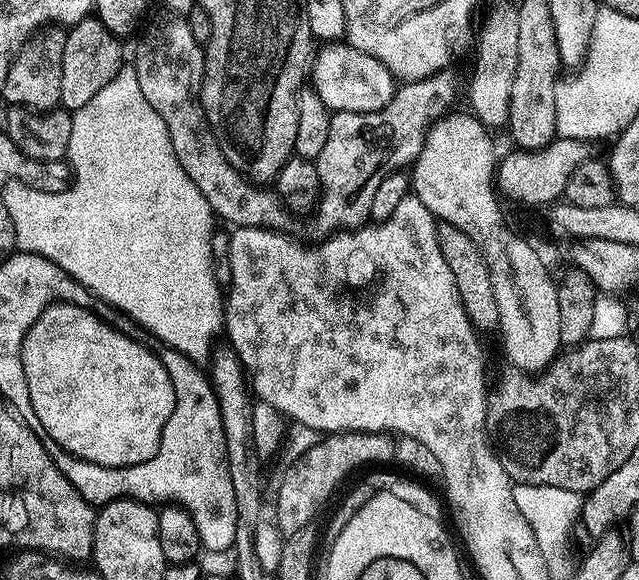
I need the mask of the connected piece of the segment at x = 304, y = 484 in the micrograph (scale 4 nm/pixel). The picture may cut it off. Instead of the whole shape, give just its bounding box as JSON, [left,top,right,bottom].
[274,431,395,536]

